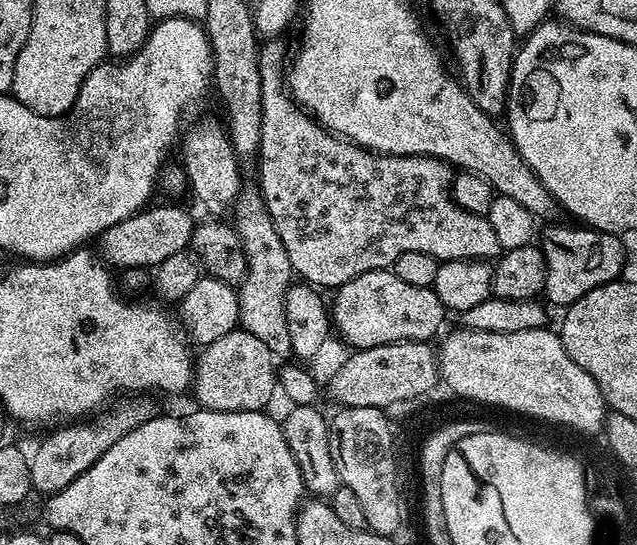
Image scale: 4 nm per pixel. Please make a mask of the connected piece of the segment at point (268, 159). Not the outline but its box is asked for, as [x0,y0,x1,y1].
[257,39,504,291]

